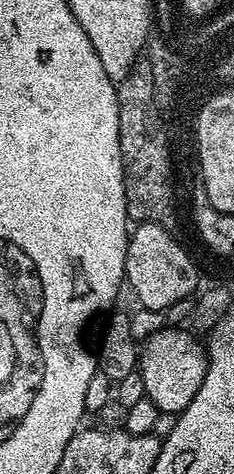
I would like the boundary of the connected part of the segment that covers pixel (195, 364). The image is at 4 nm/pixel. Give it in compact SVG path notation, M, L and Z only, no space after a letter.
M165 325L160 330L153 332L148 338L145 338L138 347L138 370L142 377L142 385L147 399L154 401L154 405L159 411L165 411L171 415L176 415L194 401L194 393L204 383L206 369L208 368L208 353L203 342L200 343L188 331L180 331L179 326Z

